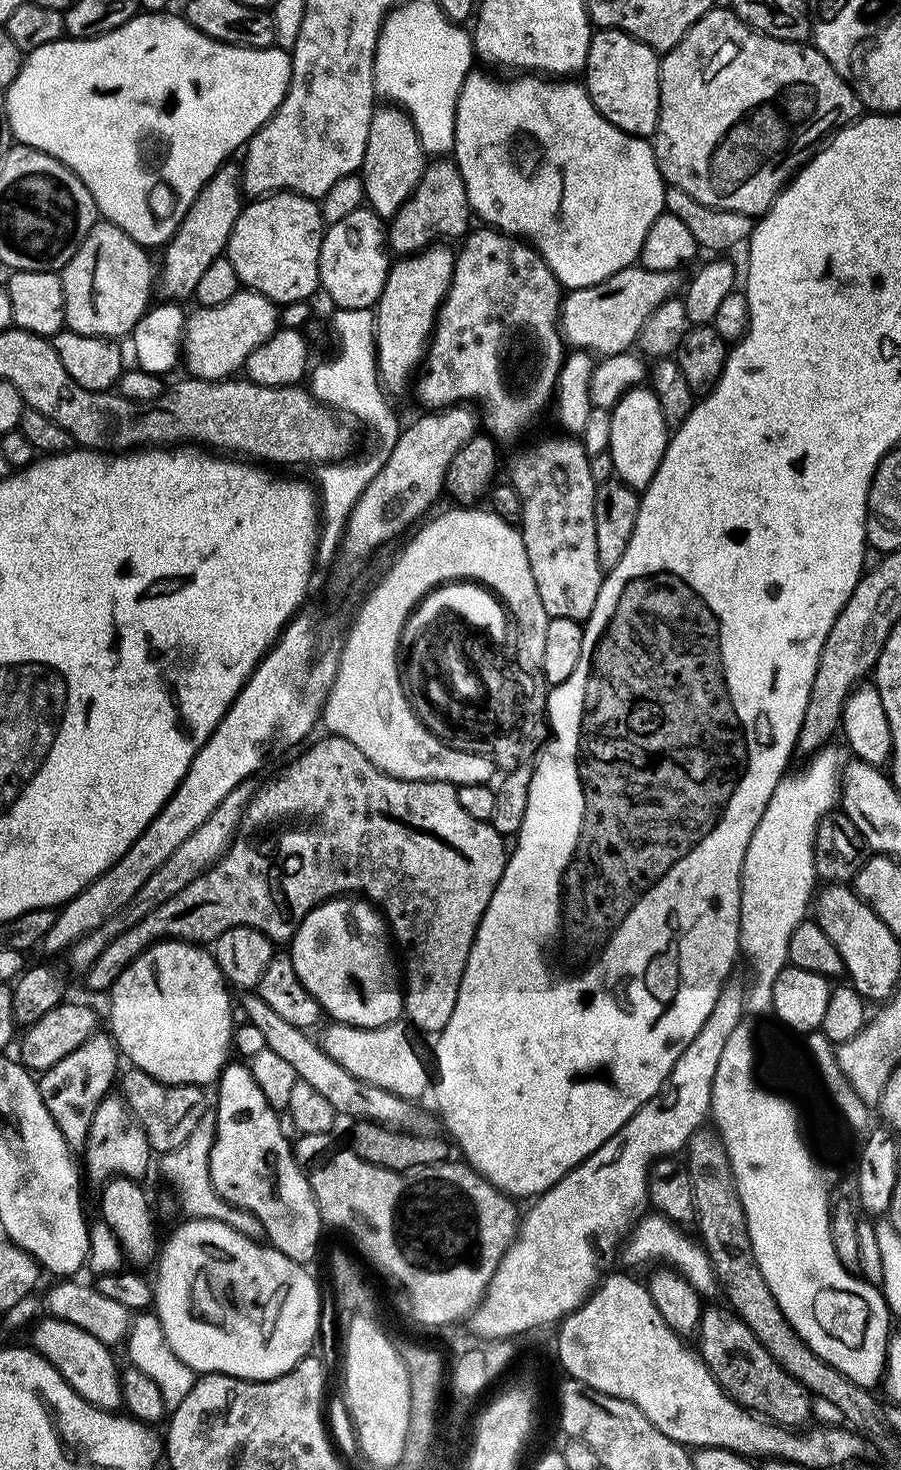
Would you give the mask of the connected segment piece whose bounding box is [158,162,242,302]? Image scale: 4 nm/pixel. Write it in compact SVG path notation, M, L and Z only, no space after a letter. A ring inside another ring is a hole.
M239 163L223 164L206 186L194 198L190 210L182 218L180 228L172 239L163 245L164 269L158 272L158 288L165 292L172 302L183 301L183 296L191 297L198 286L198 278L206 271L206 266L222 255L228 246L228 235L234 230L234 222L242 207L242 168Z

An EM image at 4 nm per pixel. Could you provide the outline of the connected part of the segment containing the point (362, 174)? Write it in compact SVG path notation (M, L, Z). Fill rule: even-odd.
M399 106L384 107L388 108L377 107L372 113L370 134L366 134L366 154L358 176L364 181L367 207L381 218L391 218L418 186L426 167L426 153L408 113Z

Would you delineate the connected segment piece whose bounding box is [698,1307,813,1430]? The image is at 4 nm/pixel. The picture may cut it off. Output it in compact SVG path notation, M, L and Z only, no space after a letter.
M705 1307L700 1313L698 1355L712 1372L712 1377L728 1397L748 1411L771 1420L782 1428L803 1429L812 1415L813 1397L794 1378L790 1378L790 1374L786 1374L786 1370L778 1366L778 1362L774 1362L762 1342L758 1342L758 1338L739 1316L723 1311Z

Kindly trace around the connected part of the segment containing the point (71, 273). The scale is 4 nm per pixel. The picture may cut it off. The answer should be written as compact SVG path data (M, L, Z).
M98 222L86 234L82 246L78 246L78 254L70 258L63 268L60 281L64 287L64 323L67 331L105 338L127 337L136 323L144 317L150 307L148 299L154 292L154 268L144 245L134 242L130 234L126 234L116 224Z

